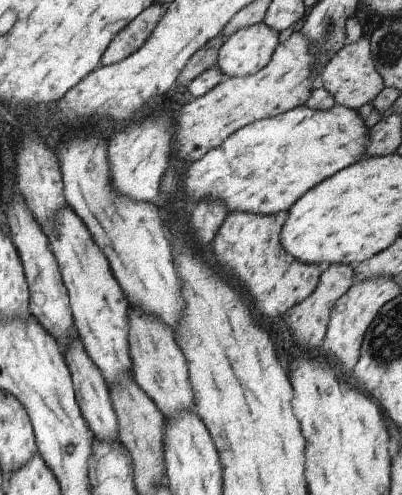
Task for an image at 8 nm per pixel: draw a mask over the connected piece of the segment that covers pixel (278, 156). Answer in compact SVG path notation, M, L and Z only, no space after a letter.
M306 104L295 107L294 109L285 111L284 113L272 116L270 118L264 118L256 120L255 122L245 125L242 129L233 133L221 146L211 149L204 157L201 157L195 162L187 163L184 165L186 169L186 175L184 175L184 202L187 202L192 197L203 200L204 198L218 198L225 203L227 210L233 212L234 209L240 209L240 211L254 212L258 215L270 215L278 212L288 212L290 207L294 205L307 191L310 191L312 187L318 185L321 181L332 177L335 173L338 173L341 169L351 166L360 161L363 154L367 151L367 145L369 144L368 128L365 126L364 120L360 117L357 110L348 109L340 104L334 104L327 110L315 110L308 107Z

